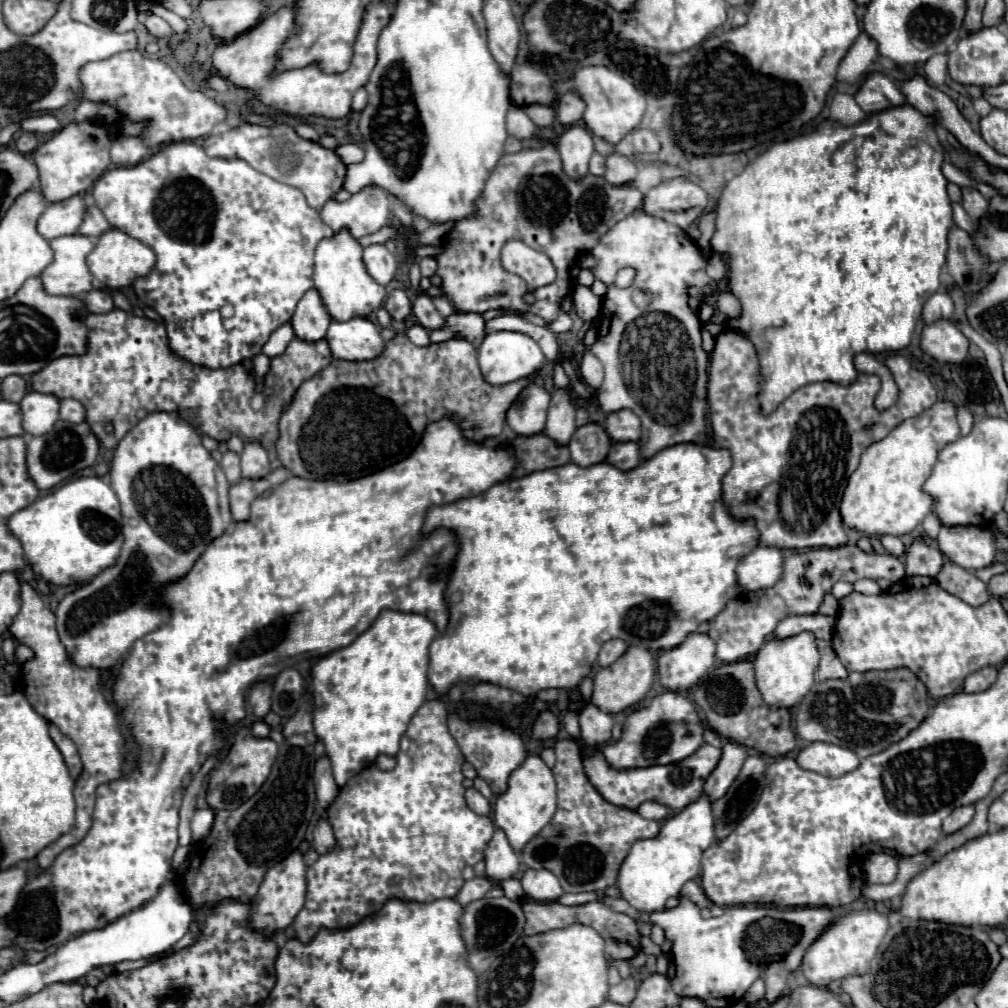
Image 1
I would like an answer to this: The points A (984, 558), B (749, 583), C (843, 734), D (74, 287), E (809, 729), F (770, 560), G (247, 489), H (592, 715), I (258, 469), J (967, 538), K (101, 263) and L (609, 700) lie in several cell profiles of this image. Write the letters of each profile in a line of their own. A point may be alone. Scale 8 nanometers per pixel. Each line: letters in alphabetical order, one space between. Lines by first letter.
A J
B F
C E
D
G
H
I
K
L

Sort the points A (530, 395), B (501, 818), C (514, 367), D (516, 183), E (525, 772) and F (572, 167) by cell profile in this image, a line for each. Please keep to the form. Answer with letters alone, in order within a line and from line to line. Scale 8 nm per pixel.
A
B E
C
D
F

